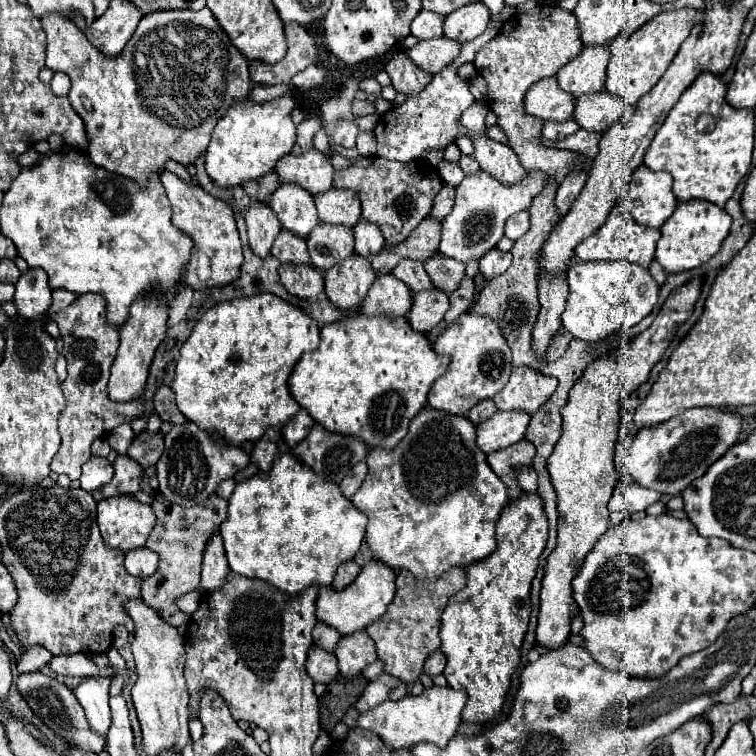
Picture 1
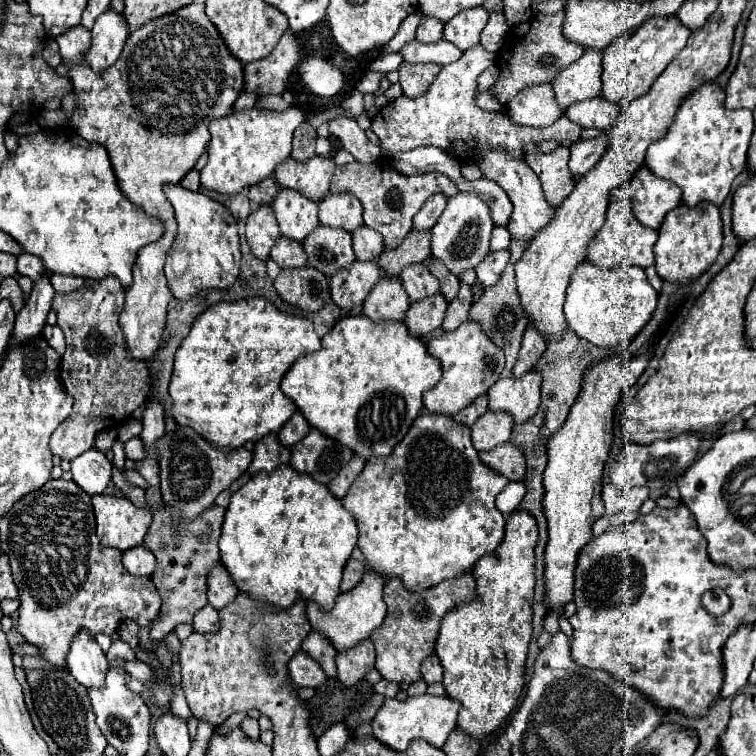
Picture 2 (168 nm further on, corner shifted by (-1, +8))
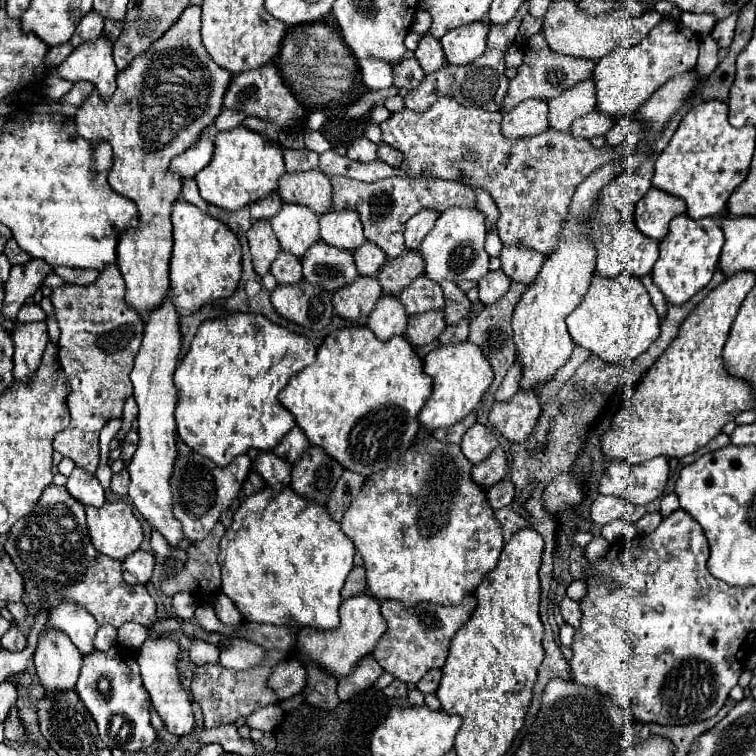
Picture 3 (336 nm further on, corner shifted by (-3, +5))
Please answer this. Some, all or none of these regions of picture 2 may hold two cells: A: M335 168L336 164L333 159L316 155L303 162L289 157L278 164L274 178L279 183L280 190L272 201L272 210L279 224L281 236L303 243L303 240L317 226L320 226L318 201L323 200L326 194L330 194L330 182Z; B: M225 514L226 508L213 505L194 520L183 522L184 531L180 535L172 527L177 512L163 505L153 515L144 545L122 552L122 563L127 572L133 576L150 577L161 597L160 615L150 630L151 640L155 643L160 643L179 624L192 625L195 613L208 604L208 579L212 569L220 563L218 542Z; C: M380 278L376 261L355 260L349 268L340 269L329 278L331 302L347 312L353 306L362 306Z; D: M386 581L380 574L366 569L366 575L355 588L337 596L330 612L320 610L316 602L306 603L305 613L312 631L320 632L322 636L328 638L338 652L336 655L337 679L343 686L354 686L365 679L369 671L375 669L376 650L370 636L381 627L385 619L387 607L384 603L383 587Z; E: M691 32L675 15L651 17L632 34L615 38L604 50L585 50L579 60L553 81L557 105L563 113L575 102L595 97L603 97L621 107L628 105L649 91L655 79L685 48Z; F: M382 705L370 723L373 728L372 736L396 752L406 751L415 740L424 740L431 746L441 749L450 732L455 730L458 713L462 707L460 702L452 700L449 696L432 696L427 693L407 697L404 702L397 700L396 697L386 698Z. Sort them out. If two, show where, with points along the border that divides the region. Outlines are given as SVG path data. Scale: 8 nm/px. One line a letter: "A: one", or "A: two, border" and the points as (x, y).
A: two, border (280, 188), (283, 186), (299, 191), (317, 203)
B: two, border (144, 544), (154, 555), (155, 559), (150, 577)
C: one
D: two, border (369, 639), (362, 639), (352, 647), (338, 652)
E: two, border (602, 51), (600, 74), (600, 96)
F: one

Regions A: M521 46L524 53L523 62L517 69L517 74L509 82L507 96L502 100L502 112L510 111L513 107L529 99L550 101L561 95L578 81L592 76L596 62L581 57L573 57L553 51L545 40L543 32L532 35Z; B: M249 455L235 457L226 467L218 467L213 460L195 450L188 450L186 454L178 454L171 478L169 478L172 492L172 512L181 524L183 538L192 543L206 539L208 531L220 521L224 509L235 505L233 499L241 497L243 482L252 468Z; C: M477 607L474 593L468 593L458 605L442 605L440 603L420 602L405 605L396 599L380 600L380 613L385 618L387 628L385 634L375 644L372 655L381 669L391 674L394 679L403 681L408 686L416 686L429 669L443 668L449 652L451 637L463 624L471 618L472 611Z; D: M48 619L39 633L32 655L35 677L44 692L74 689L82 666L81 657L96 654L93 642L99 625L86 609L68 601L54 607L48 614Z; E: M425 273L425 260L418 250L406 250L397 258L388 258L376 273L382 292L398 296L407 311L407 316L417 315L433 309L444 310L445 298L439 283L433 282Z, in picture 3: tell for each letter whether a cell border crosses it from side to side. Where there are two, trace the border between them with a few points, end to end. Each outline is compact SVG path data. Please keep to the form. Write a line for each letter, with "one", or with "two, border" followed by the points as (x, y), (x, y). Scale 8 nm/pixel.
A: one
B: one
C: one
D: two, border (49, 619), (56, 628), (60, 628), (68, 636), (81, 656)
E: two, border (423, 274), (419, 274), (414, 278), (397, 295)

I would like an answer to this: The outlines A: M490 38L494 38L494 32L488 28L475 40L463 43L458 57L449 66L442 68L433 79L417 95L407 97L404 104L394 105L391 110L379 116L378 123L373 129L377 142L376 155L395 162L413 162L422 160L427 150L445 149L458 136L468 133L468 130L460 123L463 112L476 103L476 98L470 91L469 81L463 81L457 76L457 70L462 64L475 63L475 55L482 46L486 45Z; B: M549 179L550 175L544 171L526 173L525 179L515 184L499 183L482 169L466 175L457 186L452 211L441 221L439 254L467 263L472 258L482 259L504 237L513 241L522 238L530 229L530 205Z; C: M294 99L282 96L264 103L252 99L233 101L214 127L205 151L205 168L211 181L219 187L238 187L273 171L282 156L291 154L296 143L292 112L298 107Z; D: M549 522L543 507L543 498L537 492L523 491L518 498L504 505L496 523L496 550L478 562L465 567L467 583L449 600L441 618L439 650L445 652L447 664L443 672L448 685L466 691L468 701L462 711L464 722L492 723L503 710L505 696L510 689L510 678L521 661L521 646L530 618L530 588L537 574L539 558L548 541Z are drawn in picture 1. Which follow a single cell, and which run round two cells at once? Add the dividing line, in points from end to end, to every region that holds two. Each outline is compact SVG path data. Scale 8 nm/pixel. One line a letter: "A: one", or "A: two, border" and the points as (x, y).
A: one
B: two, border (528, 210), (522, 209), (517, 211), (504, 223), (503, 232), (505, 236)
C: one
D: one

